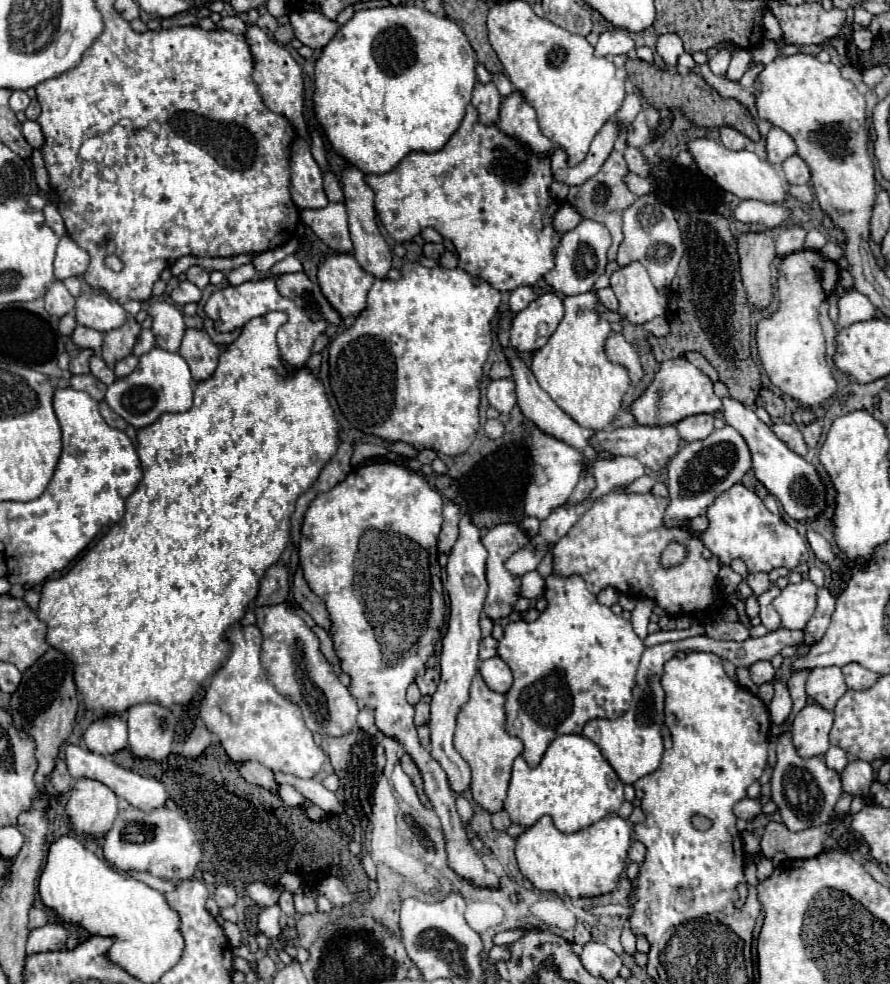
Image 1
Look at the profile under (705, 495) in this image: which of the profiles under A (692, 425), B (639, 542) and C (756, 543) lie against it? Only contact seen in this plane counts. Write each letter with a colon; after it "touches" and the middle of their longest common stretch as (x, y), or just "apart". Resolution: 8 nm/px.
A: touches (699, 439)
B: touches (668, 518)
C: touches (719, 495)

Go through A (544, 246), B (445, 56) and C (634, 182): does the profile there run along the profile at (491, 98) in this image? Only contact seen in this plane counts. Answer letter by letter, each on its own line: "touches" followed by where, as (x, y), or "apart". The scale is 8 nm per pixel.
A: touches (478, 115)
B: touches (472, 91)
C: apart

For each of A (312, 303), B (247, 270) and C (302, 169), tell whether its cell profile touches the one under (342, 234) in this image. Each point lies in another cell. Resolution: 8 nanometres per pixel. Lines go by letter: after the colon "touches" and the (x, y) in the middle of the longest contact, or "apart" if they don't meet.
A: apart
B: apart
C: touches (316, 208)

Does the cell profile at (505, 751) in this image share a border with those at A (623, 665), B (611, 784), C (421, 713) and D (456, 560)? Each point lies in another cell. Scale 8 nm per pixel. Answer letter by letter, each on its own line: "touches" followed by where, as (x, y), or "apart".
A: touches (507, 729)
B: touches (509, 781)
C: apart
D: touches (455, 729)

